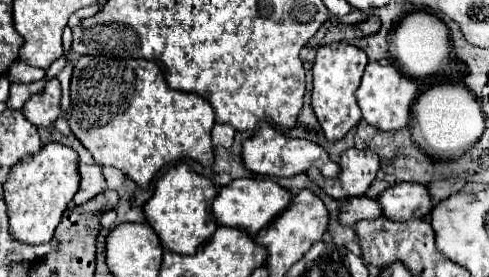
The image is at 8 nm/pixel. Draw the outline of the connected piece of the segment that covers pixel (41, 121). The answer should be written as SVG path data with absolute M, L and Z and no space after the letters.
M58 78L46 80L44 88L34 96L30 96L22 106L24 118L30 120L36 128L50 126L60 116L60 98L62 98L62 88Z

